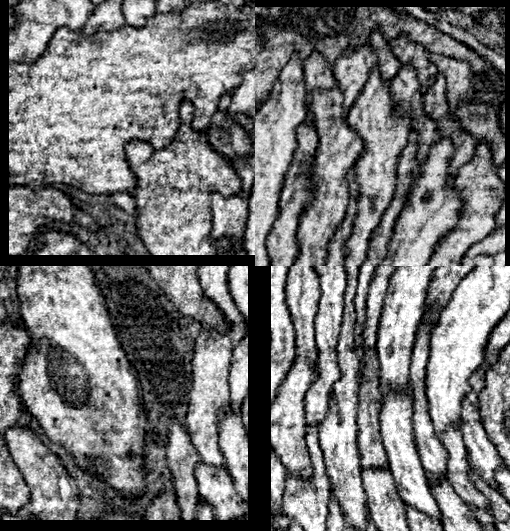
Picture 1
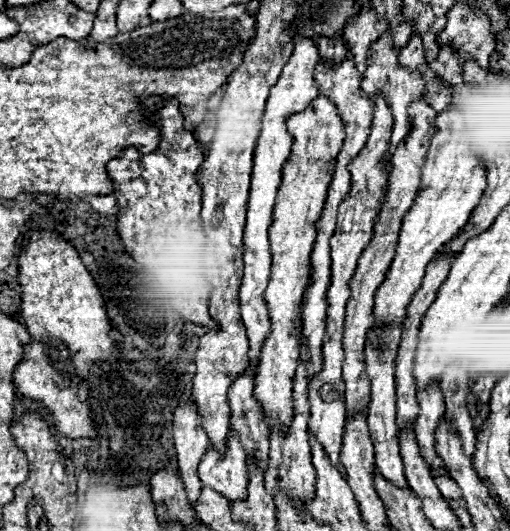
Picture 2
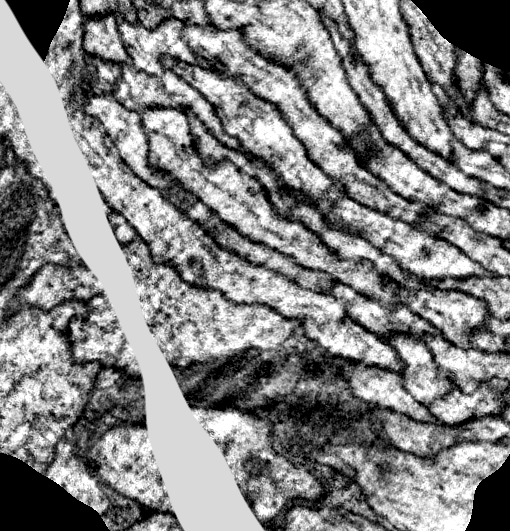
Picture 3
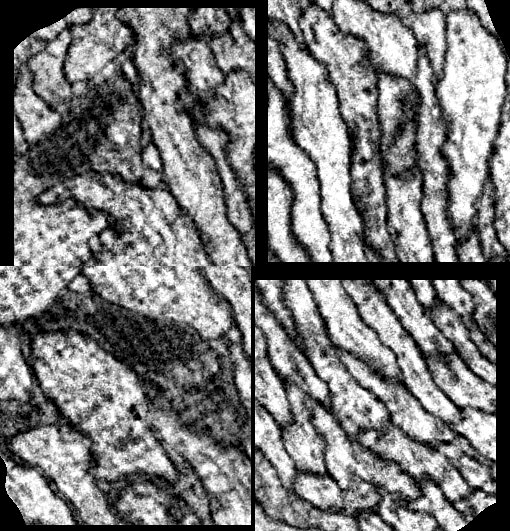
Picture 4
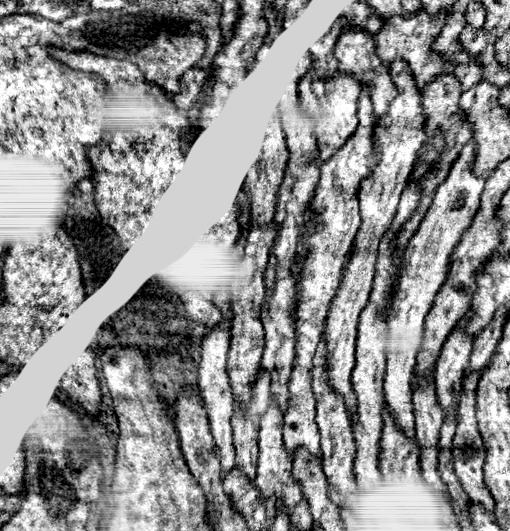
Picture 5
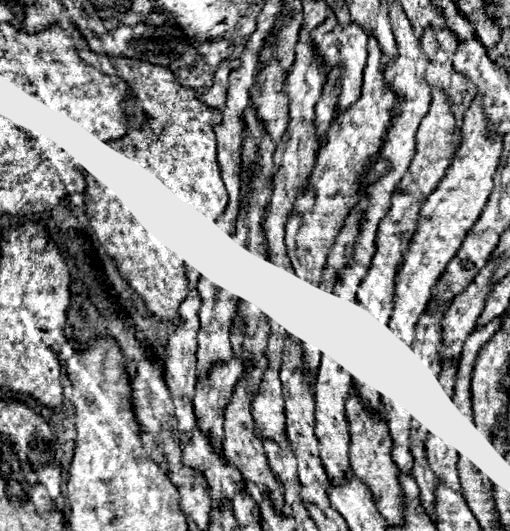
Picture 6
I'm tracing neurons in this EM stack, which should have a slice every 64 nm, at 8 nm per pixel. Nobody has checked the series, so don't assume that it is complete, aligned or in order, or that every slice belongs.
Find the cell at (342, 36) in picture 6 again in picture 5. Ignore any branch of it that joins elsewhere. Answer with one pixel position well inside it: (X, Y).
(333, 103)

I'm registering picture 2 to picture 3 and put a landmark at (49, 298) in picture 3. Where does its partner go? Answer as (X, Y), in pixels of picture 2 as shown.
(147, 115)

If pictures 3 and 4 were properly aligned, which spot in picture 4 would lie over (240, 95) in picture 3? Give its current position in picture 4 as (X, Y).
(324, 105)

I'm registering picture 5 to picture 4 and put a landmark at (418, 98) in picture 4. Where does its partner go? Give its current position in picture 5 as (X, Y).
(472, 209)

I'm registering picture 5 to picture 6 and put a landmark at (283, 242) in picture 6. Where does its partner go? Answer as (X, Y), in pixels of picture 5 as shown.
(294, 269)

